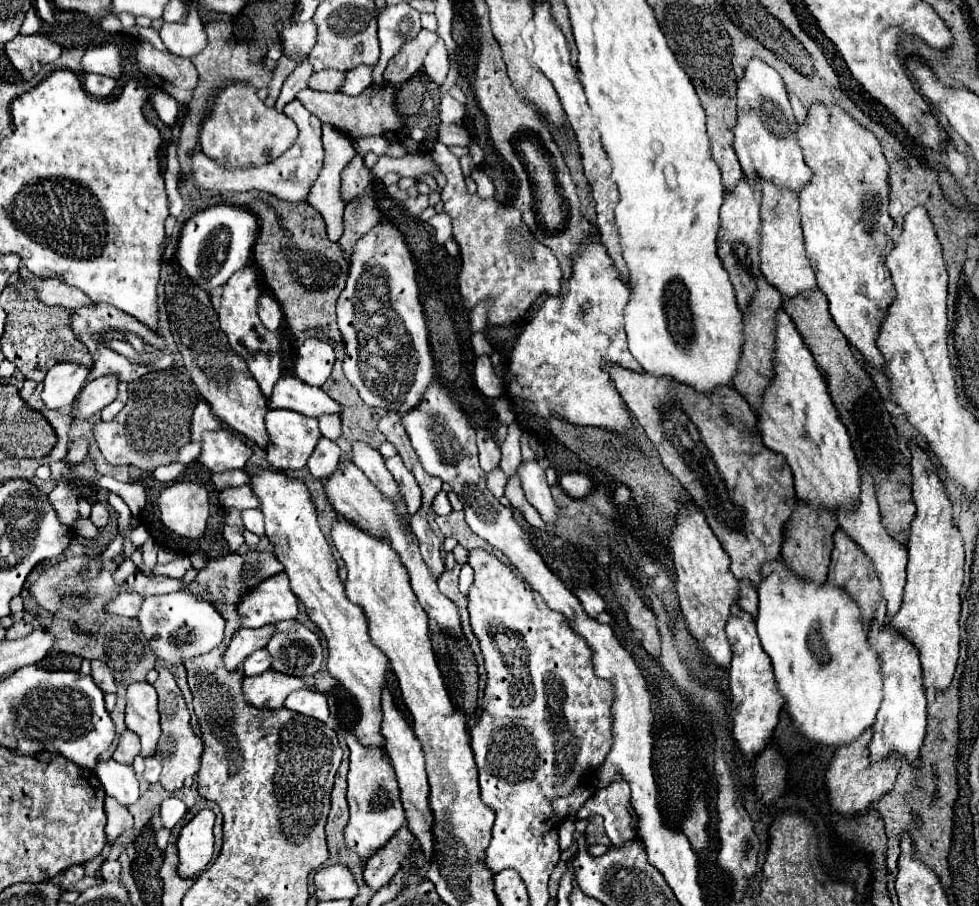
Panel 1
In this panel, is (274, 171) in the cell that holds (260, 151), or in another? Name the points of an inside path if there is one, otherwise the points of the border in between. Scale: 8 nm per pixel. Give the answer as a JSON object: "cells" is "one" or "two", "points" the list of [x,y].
{"cells":"two","points":[[224,166],[226,169],[247,169],[252,165],[259,167],[263,166],[263,164],[268,164],[282,156],[293,145],[298,136]]}

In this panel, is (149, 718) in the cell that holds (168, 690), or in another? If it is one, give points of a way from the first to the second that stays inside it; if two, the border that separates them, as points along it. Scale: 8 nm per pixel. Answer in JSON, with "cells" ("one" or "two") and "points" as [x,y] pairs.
{"cells":"two","points":[[153,685],[158,694],[158,711],[160,714],[161,727],[161,737],[159,738],[156,747],[156,752],[154,753],[154,755]]}

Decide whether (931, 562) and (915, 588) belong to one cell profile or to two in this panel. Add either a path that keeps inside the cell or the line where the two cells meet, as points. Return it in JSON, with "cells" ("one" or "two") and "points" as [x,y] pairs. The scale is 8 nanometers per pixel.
{"cells":"one","points":[[912,577]]}

